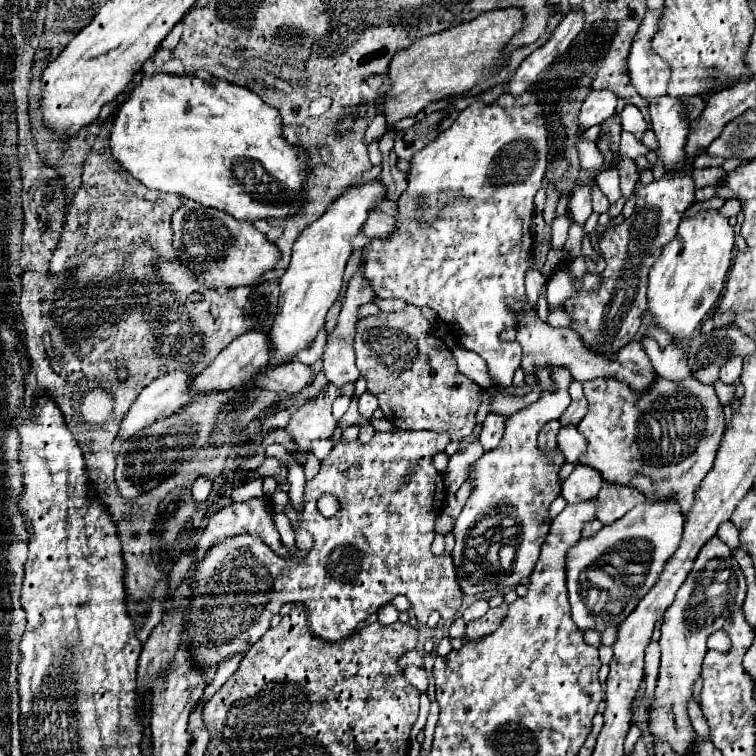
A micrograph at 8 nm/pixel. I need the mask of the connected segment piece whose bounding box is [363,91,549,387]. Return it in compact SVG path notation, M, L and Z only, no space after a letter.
M527 91L523 93L519 99L513 99L511 95L501 95L497 103L493 105L485 105L485 103L471 103L467 109L459 111L459 117L455 119L455 123L443 131L437 139L433 139L427 147L423 147L419 153L415 153L411 157L411 167L407 171L407 189L403 191L403 195L397 199L399 205L399 217L397 217L397 229L387 237L387 239L373 239L365 251L365 261L363 261L363 269L365 269L365 277L369 277L369 283L373 285L373 291L377 297L381 299L403 299L407 303L413 303L417 307L431 307L439 319L443 323L447 323L459 337L459 343L465 349L475 351L477 355L481 355L489 367L489 377L499 385L499 387L511 387L511 379L521 363L521 345L517 341L501 341L501 333L515 327L515 321L521 317L523 311L515 311L515 303L527 303L527 295L525 295L525 273L529 269L529 251L533 245L533 235L531 235L531 217L535 211L533 205L533 197L541 187L543 175L545 175L545 167L547 167L547 129L545 129L545 121L543 115L537 107L537 99Z

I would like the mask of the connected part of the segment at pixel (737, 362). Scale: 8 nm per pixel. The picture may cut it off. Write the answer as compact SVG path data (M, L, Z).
M735 357L733 361L727 361L721 367L721 381L727 383L727 385L735 383L739 379L739 375L741 375L741 363L743 363L743 359L739 359L739 357Z

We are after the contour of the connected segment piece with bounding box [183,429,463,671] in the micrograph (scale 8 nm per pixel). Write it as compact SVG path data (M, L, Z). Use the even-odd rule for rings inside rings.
M401 429L393 433L375 433L371 443L359 443L359 439L339 441L329 457L321 461L321 471L315 479L305 485L303 509L297 511L297 521L291 523L295 531L305 529L313 535L313 549L307 557L277 557L257 533L217 541L217 545L197 561L197 573L193 573L197 593L183 601L183 639L189 639L185 649L189 657L193 657L193 665L205 671L219 667L227 657L247 653L263 637L271 617L277 615L285 603L303 603L309 617L315 619L315 637L331 643L349 637L361 621L391 603L397 595L405 595L411 601L419 623L425 623L431 611L439 611L443 619L451 619L461 607L463 593L457 587L451 555L437 557L431 553L431 541L435 537L433 523L441 513L445 497L431 457L443 451L447 441L447 433ZM323 493L331 493L339 499L339 511L333 517L323 517L317 509L317 501Z

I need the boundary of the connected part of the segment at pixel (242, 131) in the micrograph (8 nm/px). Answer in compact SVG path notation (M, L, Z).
M137 73L137 81L133 81L129 95L121 103L115 103L111 155L149 189L177 193L203 207L215 207L235 219L247 221L295 215L299 211L301 187L305 181L303 171L307 169L307 165L299 163L299 147L281 137L281 117L275 107L269 107L251 89L225 79L203 79L197 75Z

